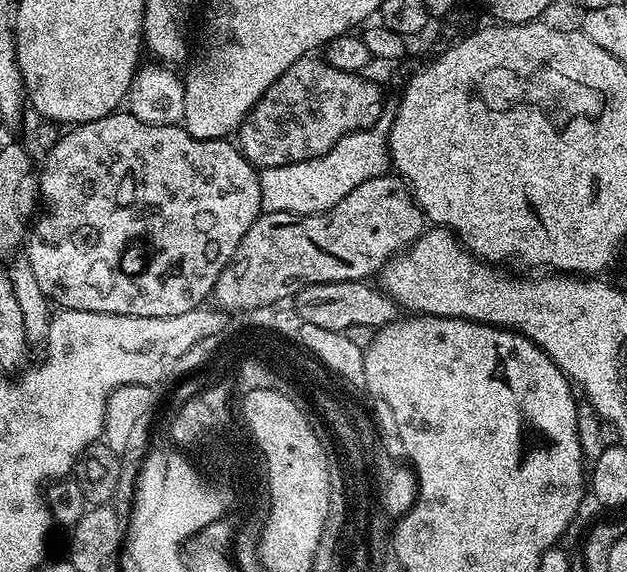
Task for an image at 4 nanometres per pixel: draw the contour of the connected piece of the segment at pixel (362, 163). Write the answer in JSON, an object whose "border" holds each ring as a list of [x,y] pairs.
{"border":[[[391,107],[384,108],[383,113],[370,128],[358,129],[355,132],[345,134],[323,157],[313,158],[311,161],[295,162],[292,165],[264,168],[259,173],[262,212],[318,213],[322,215],[328,213],[333,207],[337,207],[337,203],[341,203],[341,199],[345,199],[345,195],[349,195],[349,191],[353,191],[353,187],[361,187],[361,183],[388,172],[391,165],[391,154],[387,151],[387,140],[391,134],[394,118],[395,109]]]}

